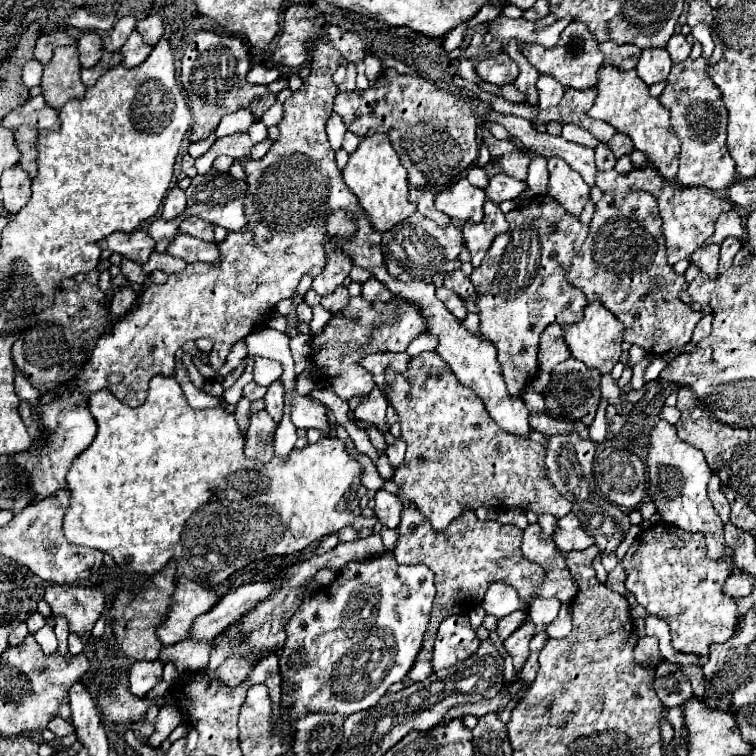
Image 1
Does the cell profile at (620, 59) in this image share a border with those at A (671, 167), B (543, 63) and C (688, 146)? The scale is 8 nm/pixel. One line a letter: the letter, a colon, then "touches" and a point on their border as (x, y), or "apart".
A: touches (619, 68)
B: touches (602, 52)
C: apart

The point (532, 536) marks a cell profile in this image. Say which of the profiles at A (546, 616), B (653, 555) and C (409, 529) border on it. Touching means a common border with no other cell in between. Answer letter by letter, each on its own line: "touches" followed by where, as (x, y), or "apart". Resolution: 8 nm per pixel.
A: touches (549, 598)
B: apart
C: touches (532, 561)

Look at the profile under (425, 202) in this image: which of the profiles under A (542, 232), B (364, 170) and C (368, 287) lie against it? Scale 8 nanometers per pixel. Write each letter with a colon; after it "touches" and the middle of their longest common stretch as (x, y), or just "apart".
A: apart
B: touches (412, 200)
C: apart

